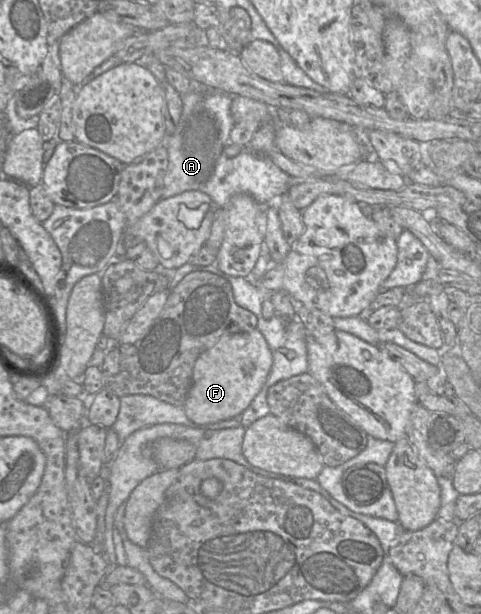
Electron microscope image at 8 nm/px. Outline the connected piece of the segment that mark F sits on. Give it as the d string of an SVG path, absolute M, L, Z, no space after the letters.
M258 329L223 335L194 364L192 386L182 406L186 416L197 425L207 425L241 415L263 388L272 364L272 350Z

